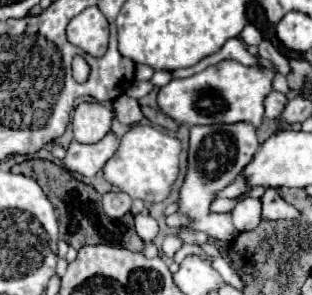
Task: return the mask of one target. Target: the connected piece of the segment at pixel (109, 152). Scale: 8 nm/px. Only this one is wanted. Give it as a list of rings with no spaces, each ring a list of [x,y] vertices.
[[[112,132],[110,136],[102,138],[98,144],[70,142],[66,156],[62,158],[62,168],[68,172],[78,172],[82,176],[94,176],[104,168],[110,156],[114,156],[116,148],[118,148],[118,140]]]

